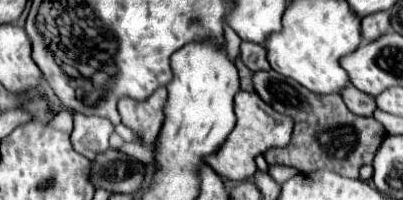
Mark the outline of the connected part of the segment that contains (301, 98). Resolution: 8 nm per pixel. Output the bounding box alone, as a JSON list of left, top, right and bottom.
[252,71,386,179]

